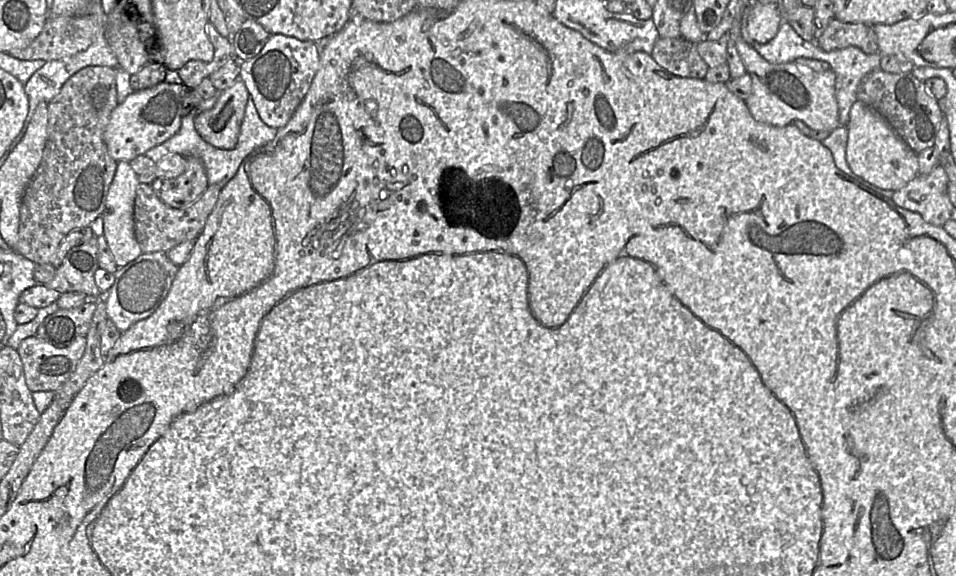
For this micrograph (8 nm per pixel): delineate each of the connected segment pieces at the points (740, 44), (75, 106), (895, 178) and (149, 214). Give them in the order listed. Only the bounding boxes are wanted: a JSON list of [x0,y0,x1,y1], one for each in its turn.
[[728,15,839,131],[16,66,118,265],[846,100,918,191],[134,183,222,253]]

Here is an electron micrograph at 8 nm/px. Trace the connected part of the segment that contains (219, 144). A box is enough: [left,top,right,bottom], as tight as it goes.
[195,78,250,149]

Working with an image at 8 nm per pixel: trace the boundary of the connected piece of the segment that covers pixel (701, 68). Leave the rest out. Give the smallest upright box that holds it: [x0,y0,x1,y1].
[651,37,709,79]

